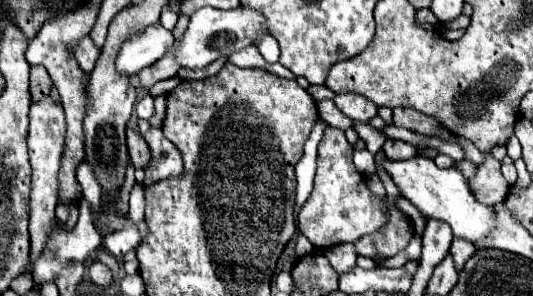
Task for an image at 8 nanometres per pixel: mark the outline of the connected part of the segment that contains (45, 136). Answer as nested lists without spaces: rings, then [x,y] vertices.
[[[50,97],[30,105],[28,151],[32,165],[32,193],[30,193],[30,261],[26,273],[34,269],[34,259],[38,259],[38,251],[42,251],[42,243],[46,243],[46,231],[50,231],[50,219],[54,219],[56,191],[58,191],[56,175],[64,153],[64,135],[66,135],[66,121],[62,105],[54,103]]]

